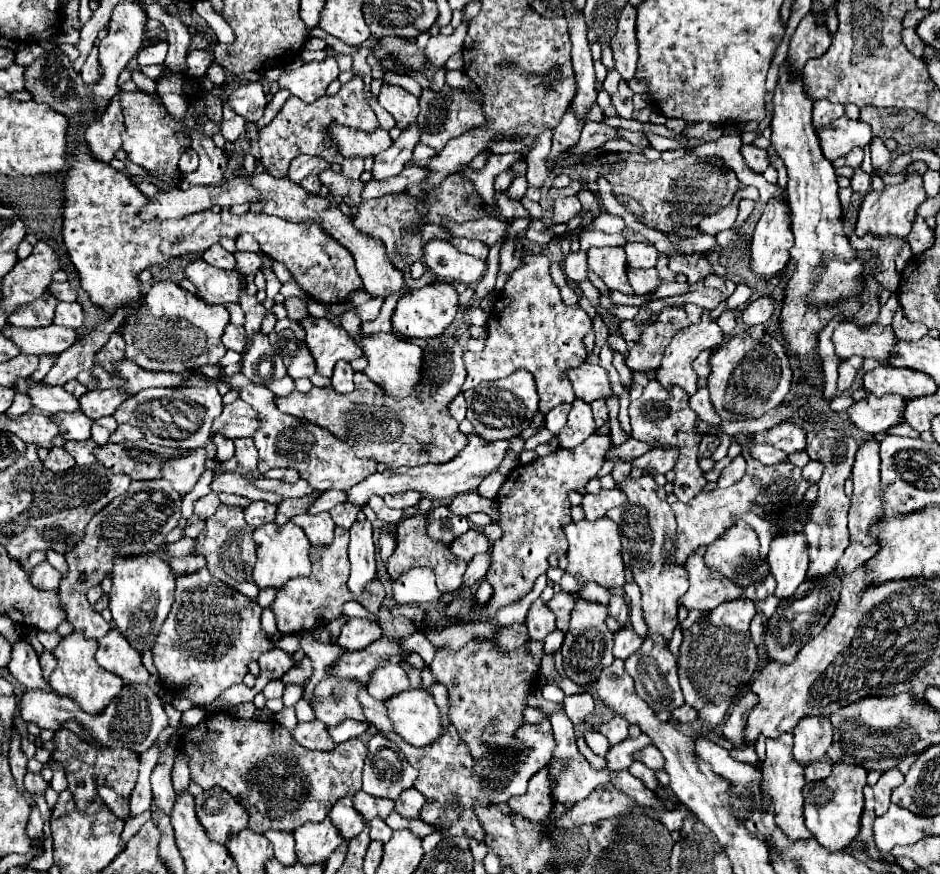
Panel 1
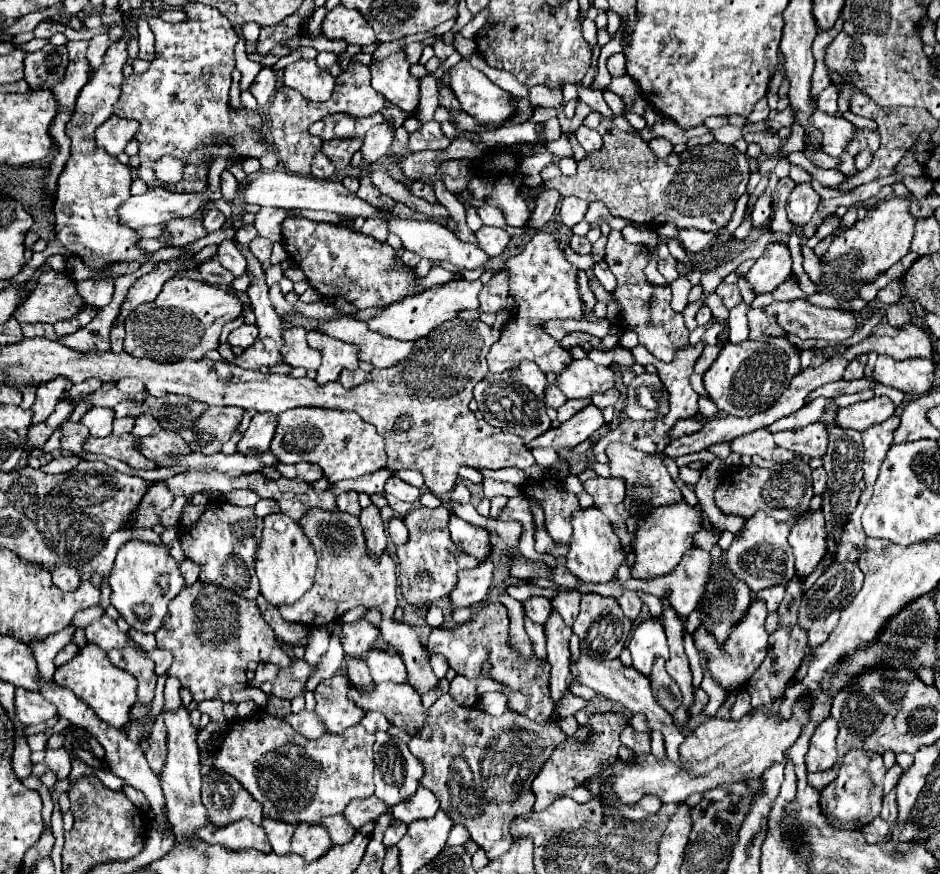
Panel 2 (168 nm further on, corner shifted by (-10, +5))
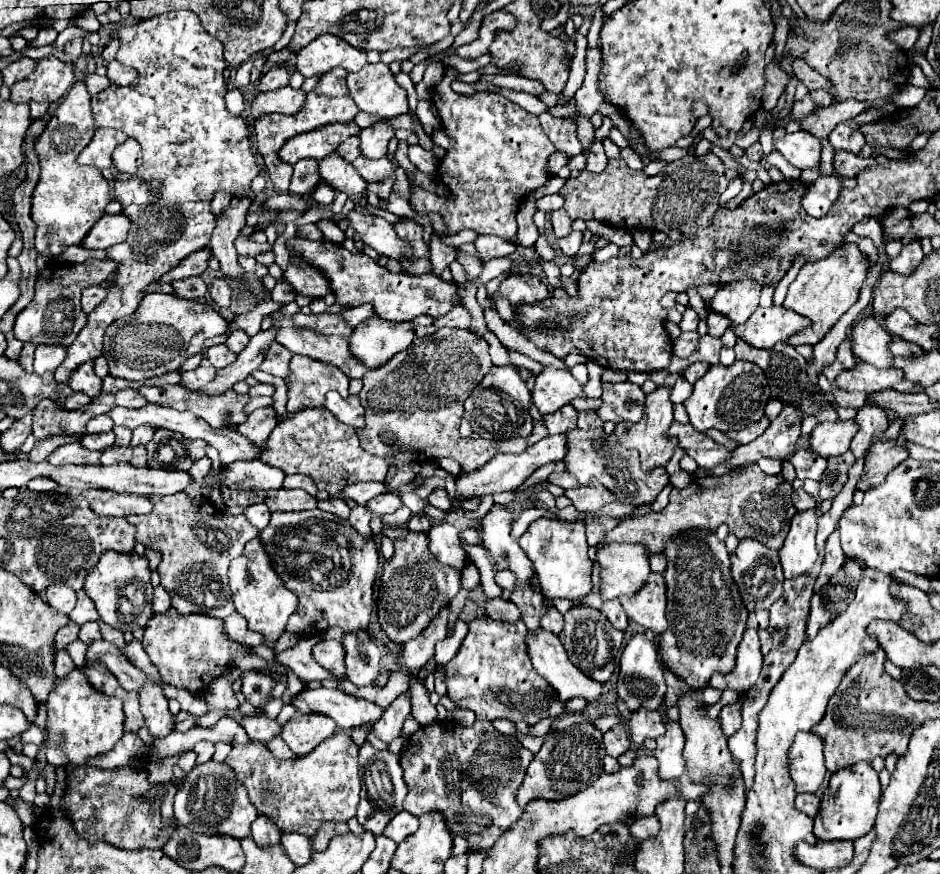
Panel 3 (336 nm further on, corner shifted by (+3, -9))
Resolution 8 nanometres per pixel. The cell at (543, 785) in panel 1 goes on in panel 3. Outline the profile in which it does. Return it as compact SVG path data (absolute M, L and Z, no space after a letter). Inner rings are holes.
M574 724L566 730L548 734L544 738L540 752L534 754L526 770L526 778L518 788L516 800L524 808L528 802L532 802L532 798L560 800L560 798L572 796L584 790L584 786L588 786L588 782L592 782L596 774L602 774L604 756L606 756L606 750L602 744L602 732L596 730L592 724Z

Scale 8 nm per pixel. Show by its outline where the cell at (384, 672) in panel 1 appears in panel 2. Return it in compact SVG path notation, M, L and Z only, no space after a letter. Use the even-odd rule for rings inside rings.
M379 648L369 650L365 662L371 670L373 682L377 684L379 682L399 682L399 684L407 682L407 668L403 660L389 656L385 650L379 650Z

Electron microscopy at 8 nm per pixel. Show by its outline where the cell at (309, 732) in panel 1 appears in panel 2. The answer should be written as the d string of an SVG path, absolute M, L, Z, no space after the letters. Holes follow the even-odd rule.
M301 710L299 714L289 714L285 720L289 724L293 724L293 728L297 728L297 732L301 732L305 738L311 738L311 740L317 740L317 738L329 734L323 720L317 716L317 712Z

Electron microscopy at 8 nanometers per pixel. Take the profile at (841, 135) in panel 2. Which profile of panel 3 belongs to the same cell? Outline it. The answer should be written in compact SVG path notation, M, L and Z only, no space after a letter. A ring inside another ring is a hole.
M800 130L794 134L784 134L774 140L774 150L778 150L792 166L804 170L820 164L820 138Z

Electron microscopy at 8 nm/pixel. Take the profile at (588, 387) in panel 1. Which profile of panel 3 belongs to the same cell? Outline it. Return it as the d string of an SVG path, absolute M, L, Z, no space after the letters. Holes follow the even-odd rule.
M544 366L542 372L536 376L532 402L542 416L560 410L560 406L570 404L574 398L584 398L584 390L570 372Z

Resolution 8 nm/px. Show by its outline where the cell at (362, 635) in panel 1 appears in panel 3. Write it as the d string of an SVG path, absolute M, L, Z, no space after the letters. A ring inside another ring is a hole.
M320 640L312 648L312 656L322 668L332 672L336 678L344 676L344 650L340 650L338 640Z

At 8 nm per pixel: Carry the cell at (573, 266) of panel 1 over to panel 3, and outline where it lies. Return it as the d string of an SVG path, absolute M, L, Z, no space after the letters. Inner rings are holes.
M570 232L568 236L560 238L558 244L560 244L560 250L564 256L574 256L582 244L582 232Z

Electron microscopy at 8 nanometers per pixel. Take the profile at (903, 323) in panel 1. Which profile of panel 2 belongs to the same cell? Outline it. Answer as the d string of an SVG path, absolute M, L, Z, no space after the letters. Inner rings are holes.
M893 304L893 306L887 306L887 310L885 310L885 316L887 316L887 322L891 324L891 326L901 326L901 324L909 324L911 322L911 310L909 310L909 306L905 306L905 304Z

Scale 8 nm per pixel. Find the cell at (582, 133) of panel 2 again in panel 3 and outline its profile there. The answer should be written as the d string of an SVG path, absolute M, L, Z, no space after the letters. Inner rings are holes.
M592 142L586 154L586 170L590 172L602 172L608 164L608 158L604 154L604 148L600 142Z

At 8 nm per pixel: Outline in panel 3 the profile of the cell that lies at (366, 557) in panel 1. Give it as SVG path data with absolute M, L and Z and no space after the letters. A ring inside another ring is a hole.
M354 506L352 508L352 514L348 518L348 522L352 524L354 530L358 530L360 534L364 534L366 538L372 536L372 530L370 530L370 518L372 518L372 512L366 508L366 506Z

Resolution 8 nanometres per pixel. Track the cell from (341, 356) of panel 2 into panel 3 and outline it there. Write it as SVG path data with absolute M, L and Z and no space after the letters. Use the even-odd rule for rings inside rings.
M292 356L290 360L290 374L286 378L288 386L288 412L302 412L308 408L322 408L324 406L324 394L328 390L340 392L342 398L348 398L348 378L346 374L340 374L336 366L328 366L326 362L312 362L312 358L304 356Z

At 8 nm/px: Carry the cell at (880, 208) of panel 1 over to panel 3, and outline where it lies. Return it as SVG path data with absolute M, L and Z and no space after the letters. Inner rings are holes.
M844 244L842 248L834 250L834 254L830 254L828 258L824 258L816 264L802 266L796 280L788 288L784 308L794 310L794 312L802 314L804 318L808 318L810 326L800 330L792 338L784 340L784 344L790 344L790 346L818 344L828 334L828 330L838 322L838 318L858 300L858 292L868 274L868 266L870 266L868 256L864 252L860 252L858 246L854 246L854 244Z

